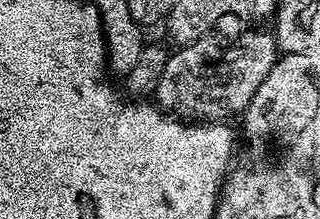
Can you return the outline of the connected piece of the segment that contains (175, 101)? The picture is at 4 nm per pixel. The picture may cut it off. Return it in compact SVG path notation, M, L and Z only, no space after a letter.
M271 30L244 31L233 43L215 43L212 37L205 37L185 47L176 47L169 54L161 79L157 83L155 106L184 121L218 123L231 120L231 115L239 116L250 105L254 93L258 93L258 85L266 81L277 58L276 37Z

